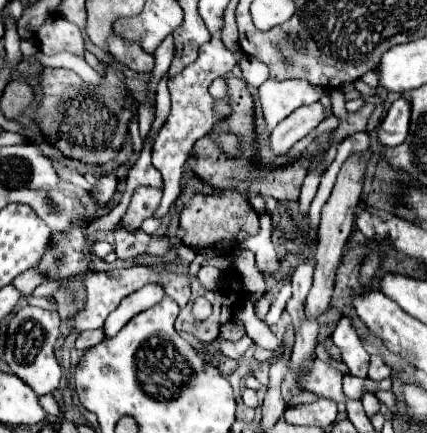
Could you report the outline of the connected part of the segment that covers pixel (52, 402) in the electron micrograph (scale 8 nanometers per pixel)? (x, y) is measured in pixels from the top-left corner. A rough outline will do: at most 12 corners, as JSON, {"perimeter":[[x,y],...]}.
{"perimeter":[[51,394],[39,396],[47,414],[59,416],[59,404]]}

